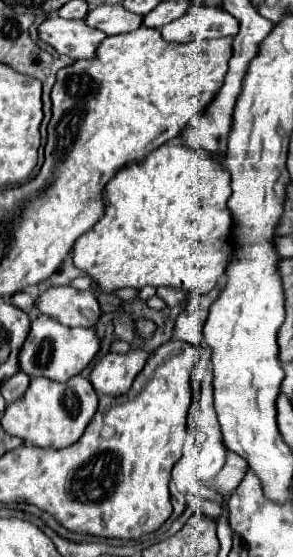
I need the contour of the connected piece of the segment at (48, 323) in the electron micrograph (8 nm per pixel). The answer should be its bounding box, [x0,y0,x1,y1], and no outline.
[20,314,100,382]

